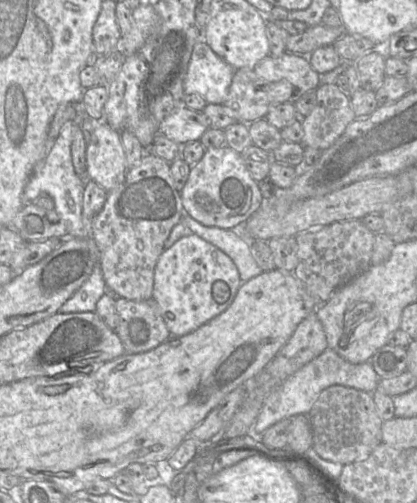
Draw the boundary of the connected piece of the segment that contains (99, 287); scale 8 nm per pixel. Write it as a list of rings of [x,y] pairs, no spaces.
[[[99,261],[82,286],[59,308],[60,313],[95,312],[98,300],[105,294],[106,284]]]

